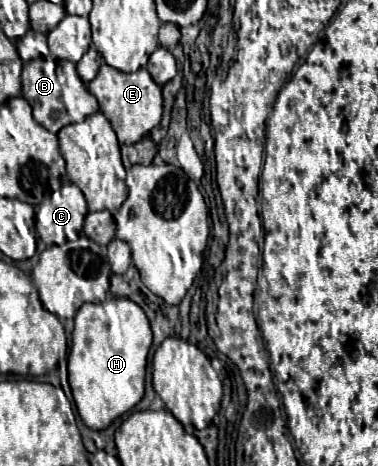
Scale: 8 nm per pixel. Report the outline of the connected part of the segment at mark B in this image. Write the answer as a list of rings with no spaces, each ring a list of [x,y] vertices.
[[[34,59],[34,61],[23,62],[21,84],[21,95],[30,103],[34,111],[34,119],[50,133],[58,133],[62,127],[70,123],[80,123],[88,115],[98,111],[96,97],[88,91],[86,83],[80,81],[76,73],[76,65],[70,61]]]

